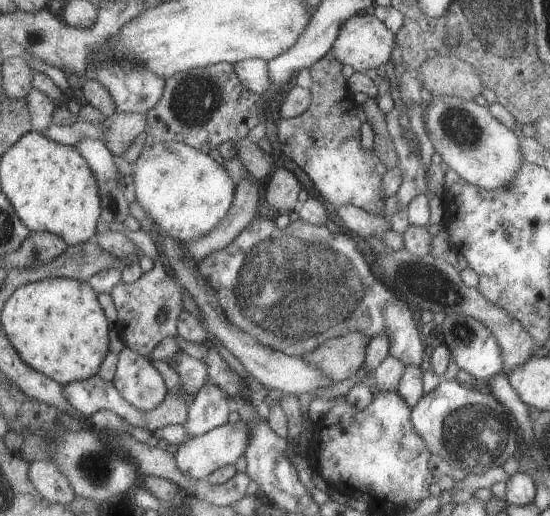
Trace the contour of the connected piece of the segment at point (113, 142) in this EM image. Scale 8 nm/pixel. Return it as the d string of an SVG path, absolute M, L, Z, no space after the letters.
M115 112L101 123L105 127L105 141L115 157L131 147L141 132L146 132L148 119L145 113Z

